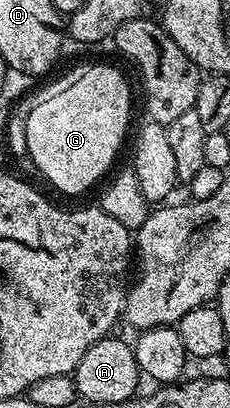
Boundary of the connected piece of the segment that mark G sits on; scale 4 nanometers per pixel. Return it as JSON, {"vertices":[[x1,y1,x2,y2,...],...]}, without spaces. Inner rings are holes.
{"vertices":[[92,66,69,86,49,98,41,97,38,108,30,112,26,120,28,158,54,189,80,194,113,169,112,161,128,134,131,118,132,90,123,72,112,66]]}

